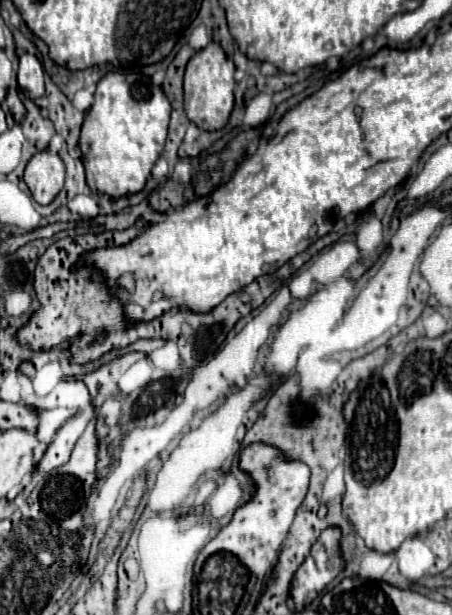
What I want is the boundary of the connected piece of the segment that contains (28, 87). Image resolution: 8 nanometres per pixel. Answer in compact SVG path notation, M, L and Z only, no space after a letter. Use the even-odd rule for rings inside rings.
M30 53L20 55L18 85L24 91L24 95L30 97L32 101L44 95L44 69L42 69L40 61Z

